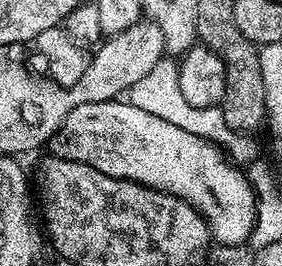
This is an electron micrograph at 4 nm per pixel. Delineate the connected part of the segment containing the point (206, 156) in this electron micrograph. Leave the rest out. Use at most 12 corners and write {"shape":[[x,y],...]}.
{"shape":[[125,99],[76,106],[49,151],[187,200],[245,245],[247,173]]}

